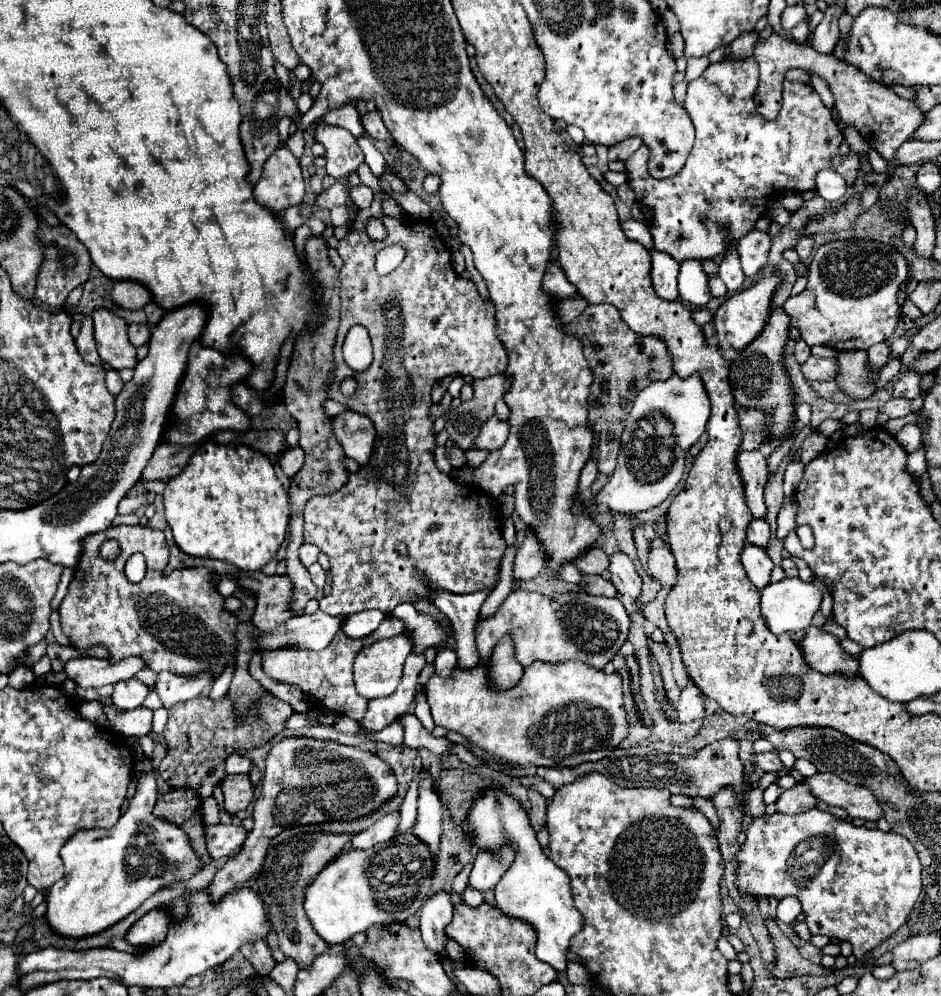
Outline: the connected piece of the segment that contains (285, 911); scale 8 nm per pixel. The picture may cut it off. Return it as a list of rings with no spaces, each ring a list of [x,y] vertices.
[[[312,832],[302,838],[292,838],[278,846],[272,846],[262,864],[260,876],[254,888],[260,892],[268,910],[272,912],[272,924],[276,928],[280,950],[286,958],[292,958],[300,968],[310,968],[312,962],[328,952],[328,944],[316,934],[308,916],[302,908],[304,886],[342,850],[348,850],[354,834],[332,834],[332,832]]]

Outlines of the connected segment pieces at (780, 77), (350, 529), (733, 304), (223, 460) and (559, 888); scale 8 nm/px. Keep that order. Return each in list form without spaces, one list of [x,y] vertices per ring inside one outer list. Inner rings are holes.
[[[772,32],[768,38],[758,38],[756,48],[754,48],[754,58],[760,66],[760,84],[758,84],[754,102],[756,102],[756,108],[760,110],[760,114],[764,114],[764,118],[768,118],[768,120],[774,120],[780,112],[782,82],[784,82],[784,74],[790,68],[802,68],[808,74],[824,78],[828,82],[830,92],[834,94],[834,106],[840,112],[842,122],[852,124],[862,134],[862,138],[872,148],[878,150],[878,154],[886,162],[892,162],[896,148],[902,142],[910,140],[916,126],[920,126],[920,122],[924,120],[924,114],[916,108],[914,102],[898,96],[888,86],[872,80],[860,68],[850,66],[844,60],[836,60],[834,56],[818,54],[812,46],[798,44],[794,40],[786,40],[782,36],[778,36],[776,32]]]
[[[374,196],[374,202],[372,202],[372,208],[370,210],[360,210],[358,212],[358,218],[352,226],[352,230],[340,240],[340,246],[338,246],[338,254],[340,258],[344,260],[344,266],[340,268],[340,300],[342,300],[342,314],[340,314],[340,328],[338,328],[338,336],[336,336],[336,344],[334,344],[334,362],[336,362],[336,370],[332,372],[332,382],[328,386],[328,398],[330,400],[336,400],[340,404],[344,404],[346,408],[358,412],[358,414],[364,414],[372,420],[374,428],[376,428],[376,446],[374,446],[374,452],[372,452],[372,458],[368,464],[360,466],[358,472],[350,472],[348,474],[348,480],[346,484],[332,492],[332,494],[324,494],[324,496],[314,496],[308,500],[306,508],[304,508],[304,542],[308,544],[314,544],[318,546],[328,558],[330,558],[330,568],[332,568],[332,590],[326,598],[320,600],[320,610],[326,612],[326,614],[348,614],[348,612],[362,612],[362,610],[372,610],[372,608],[380,608],[384,612],[392,612],[394,606],[398,602],[410,602],[410,598],[414,594],[422,596],[422,598],[430,598],[430,594],[424,590],[424,586],[420,586],[420,580],[414,576],[414,574],[424,574],[424,578],[428,578],[428,582],[432,582],[432,586],[440,586],[448,592],[454,592],[454,594],[472,594],[472,592],[478,592],[478,590],[484,590],[484,588],[490,588],[498,582],[498,568],[500,568],[500,560],[502,560],[502,554],[506,550],[506,540],[502,536],[502,522],[500,522],[500,512],[496,508],[496,502],[494,498],[476,488],[474,484],[470,486],[462,486],[460,482],[456,482],[450,474],[442,474],[438,472],[438,468],[434,466],[434,432],[432,432],[432,420],[426,416],[428,414],[428,406],[432,404],[430,402],[430,388],[436,380],[440,380],[442,376],[448,376],[448,374],[470,374],[472,378],[486,378],[486,376],[492,376],[492,374],[498,374],[498,372],[504,372],[508,368],[508,352],[504,348],[504,344],[500,342],[498,334],[496,334],[496,308],[494,308],[494,302],[490,298],[482,298],[476,284],[472,284],[472,280],[462,280],[454,268],[452,268],[452,262],[450,262],[450,252],[446,250],[444,242],[436,238],[436,230],[432,228],[432,224],[428,220],[412,220],[412,230],[410,230],[410,224],[404,224],[400,220],[392,220],[388,216],[382,214],[380,210],[380,198]],[[370,218],[380,218],[382,224],[386,226],[386,232],[388,236],[384,240],[372,240],[368,234],[366,234],[366,224]],[[392,244],[400,244],[404,250],[406,250],[406,258],[404,262],[388,276],[378,276],[376,268],[374,268],[374,256],[384,248],[384,246],[392,246]],[[354,324],[360,324],[364,326],[368,332],[370,332],[370,340],[372,340],[372,348],[374,348],[374,362],[370,364],[368,370],[364,372],[356,372],[352,370],[344,358],[342,358],[342,342],[344,342],[344,336],[346,332],[350,330],[350,326]],[[344,376],[354,376],[358,380],[358,390],[354,396],[346,398],[342,396],[340,392],[340,382]],[[404,544],[406,546],[406,552],[408,556],[402,556],[398,552],[398,546]]]
[[[778,274],[760,278],[760,280],[756,280],[756,284],[750,290],[734,294],[722,302],[722,306],[716,310],[716,318],[714,318],[714,328],[716,328],[720,350],[728,350],[728,348],[742,350],[746,344],[750,344],[760,334],[760,330],[766,324],[768,308],[770,308],[772,296],[780,284],[780,278],[782,276],[778,276]]]
[[[212,440],[204,442],[190,456],[184,470],[168,480],[164,490],[164,508],[174,540],[184,554],[224,560],[234,564],[238,570],[260,570],[272,556],[276,556],[290,516],[288,494],[276,478],[266,454],[244,444],[216,444]]]
[[[484,790],[474,798],[472,808],[466,818],[468,842],[476,844],[478,850],[500,852],[504,846],[514,848],[514,862],[502,874],[500,882],[494,888],[496,908],[516,920],[528,922],[536,932],[536,956],[550,964],[554,970],[566,970],[566,952],[570,938],[580,930],[582,916],[572,906],[570,878],[560,870],[540,848],[536,830],[530,826],[528,810],[524,804],[506,790]]]

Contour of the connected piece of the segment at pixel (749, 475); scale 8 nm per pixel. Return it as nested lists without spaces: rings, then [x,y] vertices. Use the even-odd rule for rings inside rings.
[[[752,450],[752,452],[738,452],[736,456],[736,468],[742,478],[746,504],[754,518],[764,518],[766,506],[764,506],[764,486],[768,480],[768,468],[766,468],[766,452]]]

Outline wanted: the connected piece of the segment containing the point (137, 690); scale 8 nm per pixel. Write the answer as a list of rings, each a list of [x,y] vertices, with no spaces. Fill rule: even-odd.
[[[134,678],[118,682],[112,692],[112,706],[118,710],[134,710],[144,702],[148,692],[148,686]]]

